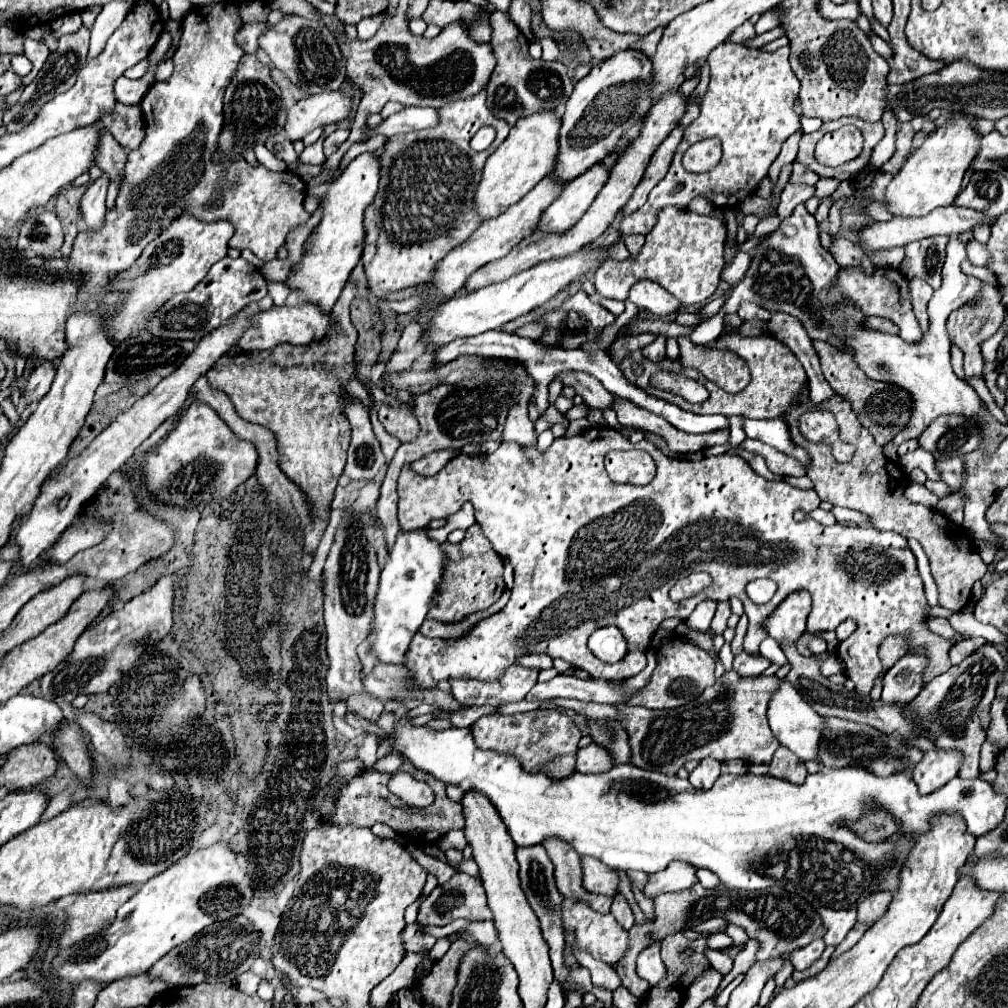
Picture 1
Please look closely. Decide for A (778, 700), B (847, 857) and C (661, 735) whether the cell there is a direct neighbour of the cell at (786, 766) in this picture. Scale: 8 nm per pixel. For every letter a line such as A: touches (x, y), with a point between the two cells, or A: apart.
A: touches (793, 752)
B: touches (788, 779)
C: touches (773, 754)

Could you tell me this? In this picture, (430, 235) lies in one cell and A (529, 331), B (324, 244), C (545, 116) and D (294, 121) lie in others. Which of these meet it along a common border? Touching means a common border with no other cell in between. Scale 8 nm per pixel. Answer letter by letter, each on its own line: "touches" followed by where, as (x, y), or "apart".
A: apart
B: touches (369, 206)
C: touches (481, 175)
D: apart

